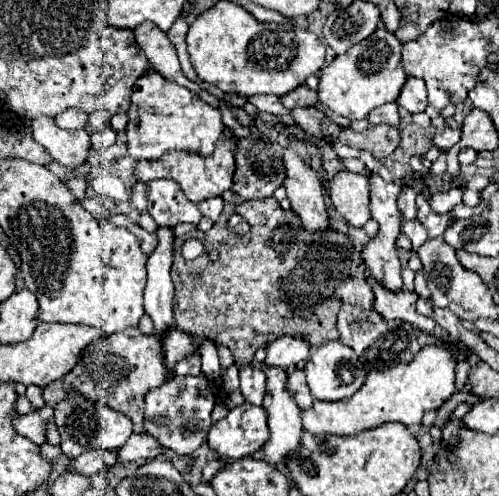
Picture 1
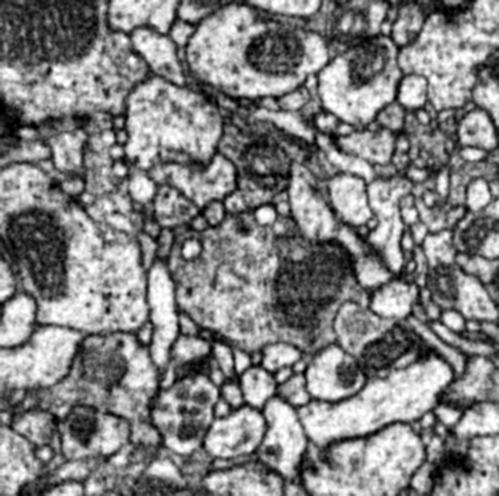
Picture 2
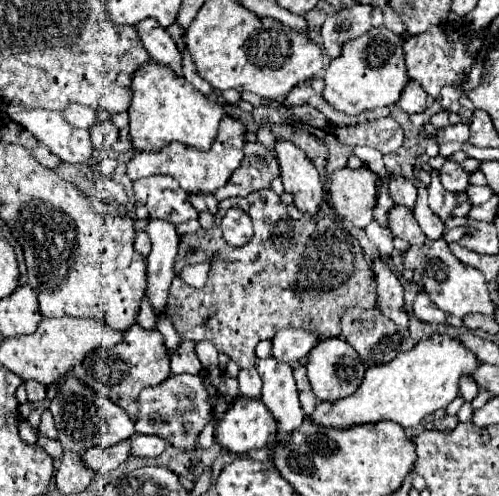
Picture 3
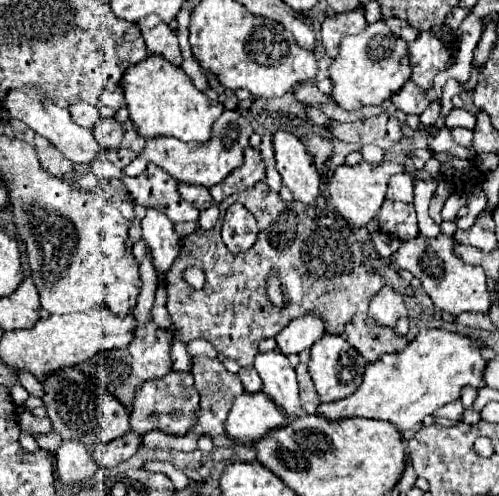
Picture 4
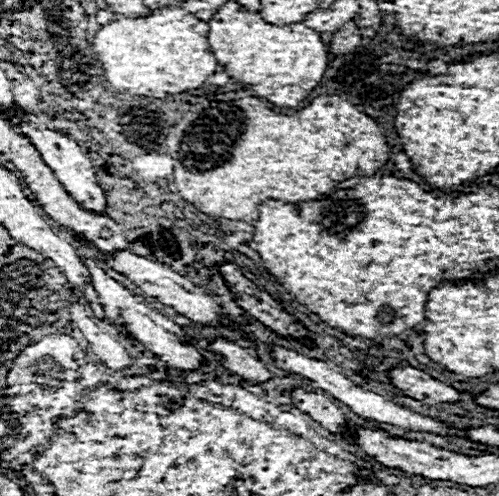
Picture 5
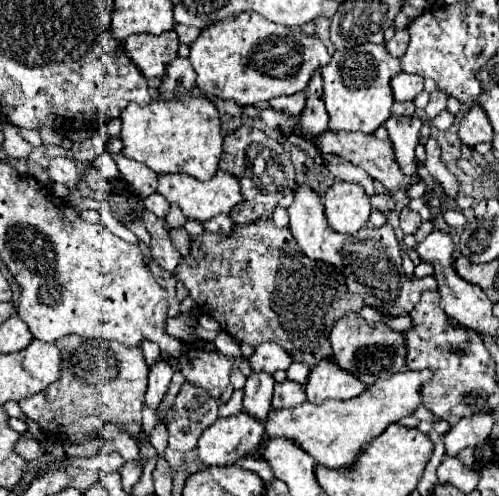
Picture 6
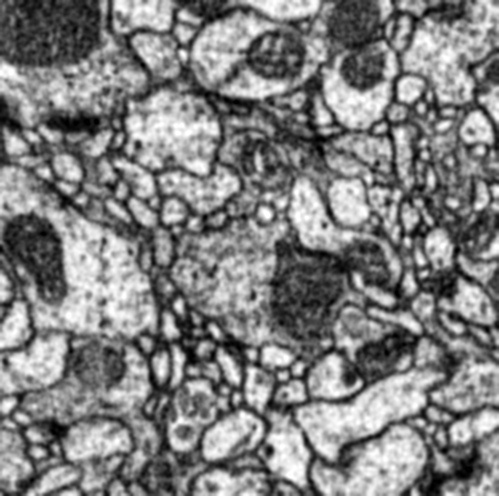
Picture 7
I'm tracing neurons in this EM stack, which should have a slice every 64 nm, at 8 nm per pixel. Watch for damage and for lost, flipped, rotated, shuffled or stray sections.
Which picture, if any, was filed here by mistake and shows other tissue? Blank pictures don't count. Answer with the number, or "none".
5

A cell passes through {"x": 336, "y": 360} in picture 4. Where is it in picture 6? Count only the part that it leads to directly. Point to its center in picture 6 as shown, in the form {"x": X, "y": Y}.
{"x": 326, "y": 382}

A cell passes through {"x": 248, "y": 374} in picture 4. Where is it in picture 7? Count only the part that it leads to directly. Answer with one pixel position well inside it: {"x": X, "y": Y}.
{"x": 258, "y": 385}

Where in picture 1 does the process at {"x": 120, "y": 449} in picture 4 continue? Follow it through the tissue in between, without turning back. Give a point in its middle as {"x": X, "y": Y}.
{"x": 96, "y": 461}

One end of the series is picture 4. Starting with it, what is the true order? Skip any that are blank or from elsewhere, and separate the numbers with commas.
4, 3, 1, 2, 7, 6

